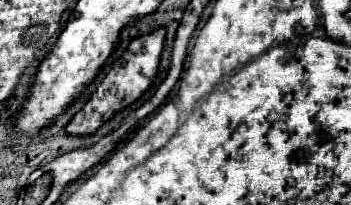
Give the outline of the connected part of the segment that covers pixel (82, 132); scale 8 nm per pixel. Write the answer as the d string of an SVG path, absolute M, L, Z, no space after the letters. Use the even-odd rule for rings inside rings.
M156 29L150 35L142 35L130 43L126 61L114 63L114 67L104 77L104 81L98 85L98 89L88 99L88 103L82 107L82 111L78 111L78 115L74 115L74 119L66 125L68 135L80 135L80 137L94 135L100 125L104 125L108 119L112 119L124 107L132 105L152 85L158 63L160 63L160 53L164 47L164 35L166 35L166 29Z

